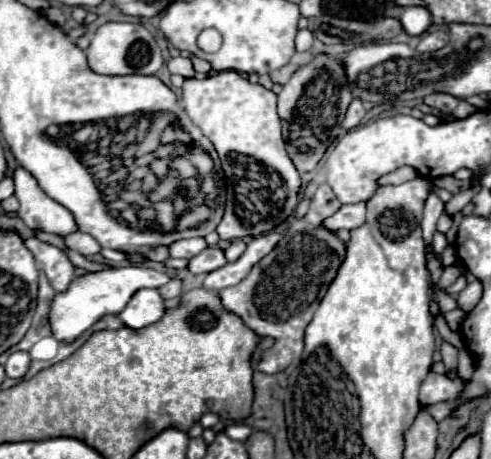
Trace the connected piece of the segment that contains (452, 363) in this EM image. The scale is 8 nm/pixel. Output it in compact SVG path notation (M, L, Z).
M444 342L440 352L442 352L442 360L444 360L444 366L446 366L446 374L448 374L448 378L456 378L456 362L458 362L458 350L456 350L452 344Z

